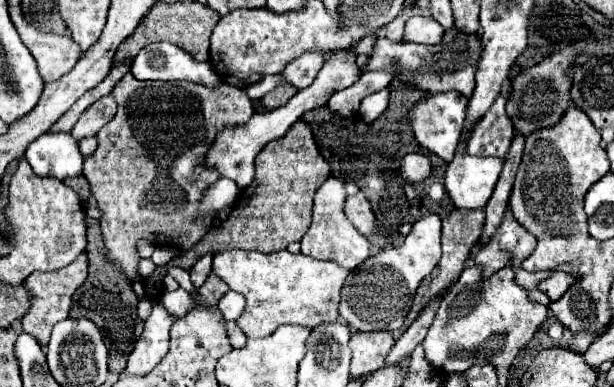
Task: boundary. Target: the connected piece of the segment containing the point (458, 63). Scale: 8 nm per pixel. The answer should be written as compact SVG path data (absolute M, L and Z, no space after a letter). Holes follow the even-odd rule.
M446 29L440 45L423 45L415 43L394 43L390 39L378 39L374 45L374 53L370 57L367 70L392 69L397 62L393 76L406 84L412 84L426 93L442 93L442 91L458 91L464 97L472 97L474 93L474 73L478 69L478 61L482 55L482 41L480 37ZM412 71L412 74L408 73Z

